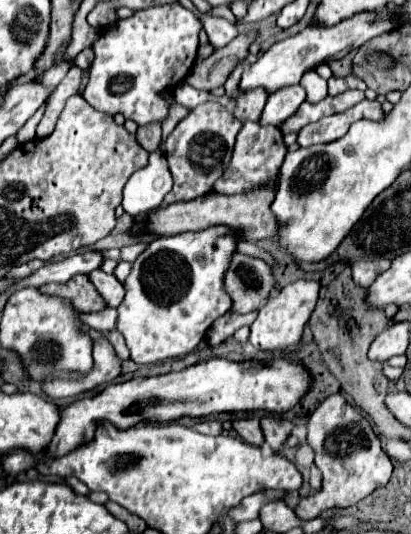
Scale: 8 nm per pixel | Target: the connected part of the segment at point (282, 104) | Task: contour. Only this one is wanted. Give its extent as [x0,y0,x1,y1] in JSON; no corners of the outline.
[260,85,306,125]

